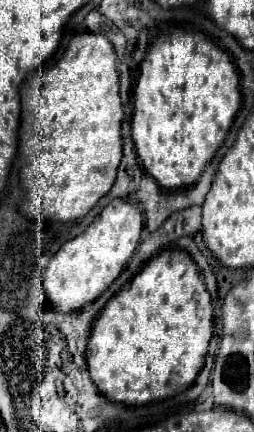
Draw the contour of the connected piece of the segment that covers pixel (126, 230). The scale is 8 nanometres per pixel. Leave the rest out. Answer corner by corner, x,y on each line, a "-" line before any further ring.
116,198
112,200
98,216
98,222
92,222
86,232
68,240
40,270
42,290
46,300
56,312
68,314
78,312
86,304
102,296
102,292
120,276
126,262
140,244
140,234
144,228
144,218
138,204
130,200

